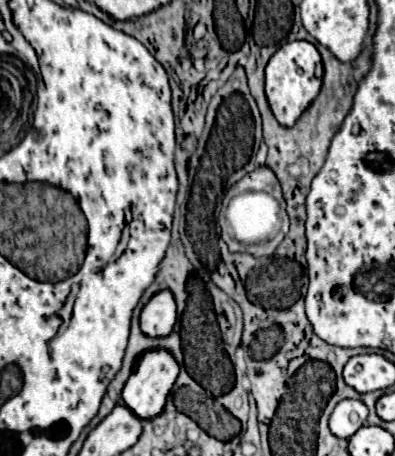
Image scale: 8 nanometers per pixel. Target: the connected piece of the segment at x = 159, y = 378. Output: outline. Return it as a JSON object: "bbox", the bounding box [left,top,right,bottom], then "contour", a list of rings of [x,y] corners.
{"bbox":[122,349,180,419],"contour":[[[164,349],[144,351],[144,355],[140,355],[140,359],[136,361],[136,367],[134,367],[132,375],[128,377],[124,391],[122,391],[122,399],[124,399],[126,407],[132,409],[140,419],[150,419],[150,417],[156,417],[158,413],[162,413],[166,397],[178,377],[178,369],[180,367],[170,351],[164,351]]]}

